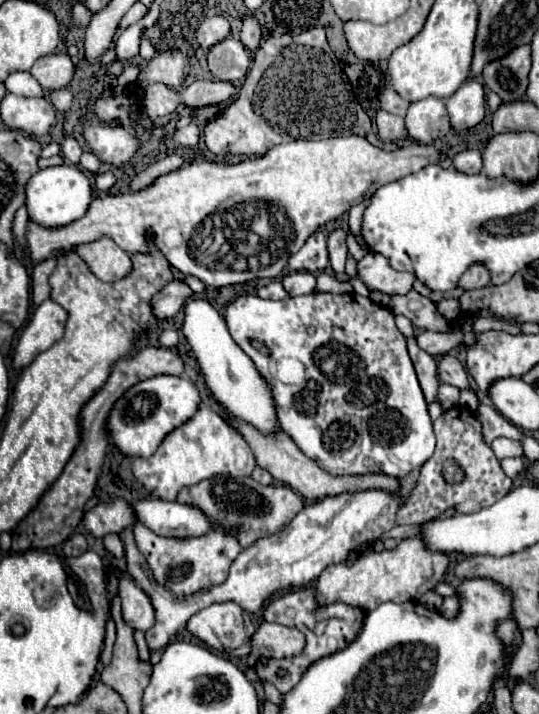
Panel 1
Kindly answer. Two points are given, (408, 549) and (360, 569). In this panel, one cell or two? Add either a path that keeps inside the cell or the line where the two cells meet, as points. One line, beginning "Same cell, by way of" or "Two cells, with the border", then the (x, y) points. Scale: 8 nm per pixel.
Same cell, by way of (381, 563), (375, 571)

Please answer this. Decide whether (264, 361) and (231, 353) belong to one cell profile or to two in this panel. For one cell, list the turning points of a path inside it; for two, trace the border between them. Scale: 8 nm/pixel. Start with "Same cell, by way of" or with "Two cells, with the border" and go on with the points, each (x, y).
Two cells, with the border (222, 312), (233, 340), (251, 358), (255, 368), (257, 368), (259, 374), (267, 382), (267, 386), (271, 389), (279, 427)

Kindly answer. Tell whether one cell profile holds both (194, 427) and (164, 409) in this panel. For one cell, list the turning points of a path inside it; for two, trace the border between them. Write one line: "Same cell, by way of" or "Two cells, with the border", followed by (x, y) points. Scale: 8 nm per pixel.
Two cells, with the border (156, 451), (159, 449), (161, 442), (163, 442), (163, 438), (169, 432), (187, 422), (202, 406)

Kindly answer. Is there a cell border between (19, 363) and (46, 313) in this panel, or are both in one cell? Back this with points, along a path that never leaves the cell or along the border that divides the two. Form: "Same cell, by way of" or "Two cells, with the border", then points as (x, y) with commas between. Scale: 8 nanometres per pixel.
Same cell, by way of (27, 338)

